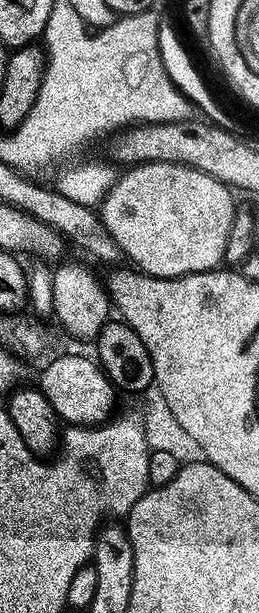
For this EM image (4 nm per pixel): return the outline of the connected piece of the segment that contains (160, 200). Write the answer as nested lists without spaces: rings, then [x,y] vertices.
[[[138,164],[125,172],[128,172],[125,176],[124,173],[117,175],[116,183],[104,195],[98,208],[101,222],[123,255],[149,276],[187,276],[189,272],[213,271],[224,259],[234,217],[233,193],[228,185],[184,164]]]

